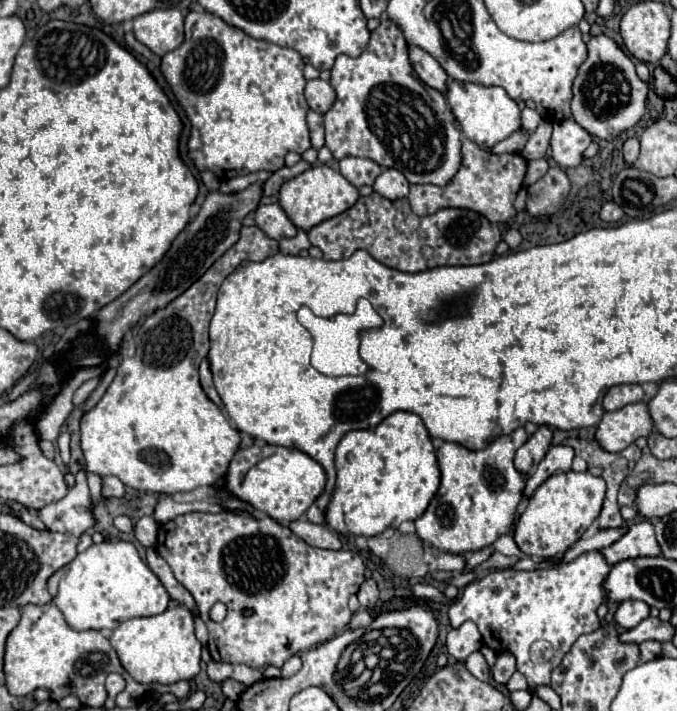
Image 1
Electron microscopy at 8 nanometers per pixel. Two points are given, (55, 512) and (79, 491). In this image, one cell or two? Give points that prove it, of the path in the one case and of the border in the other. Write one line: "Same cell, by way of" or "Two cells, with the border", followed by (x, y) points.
Same cell, by way of (66, 504)

